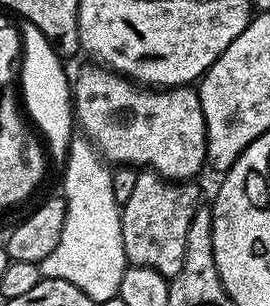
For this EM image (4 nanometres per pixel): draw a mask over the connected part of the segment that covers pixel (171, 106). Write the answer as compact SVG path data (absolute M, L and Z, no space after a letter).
M89 66L72 81L72 103L76 123L102 157L113 166L144 166L158 172L167 180L189 182L200 168L206 167L207 126L203 118L203 106L199 102L197 88L182 86L154 90L133 83L132 80L117 75L104 66Z

